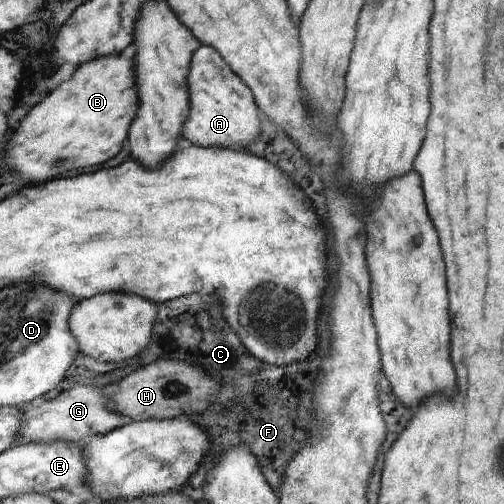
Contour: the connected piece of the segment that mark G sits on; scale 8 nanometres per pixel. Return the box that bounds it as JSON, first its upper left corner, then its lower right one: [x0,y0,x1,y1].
[21,385,124,444]

